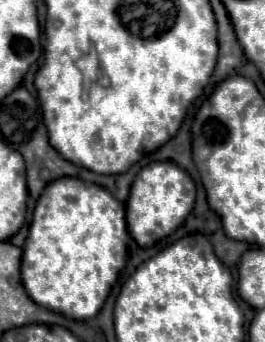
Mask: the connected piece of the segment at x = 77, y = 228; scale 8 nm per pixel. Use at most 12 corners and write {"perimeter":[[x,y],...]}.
{"perimeter":[[50,182],[22,256],[30,298],[100,312],[126,264],[124,204]]}

